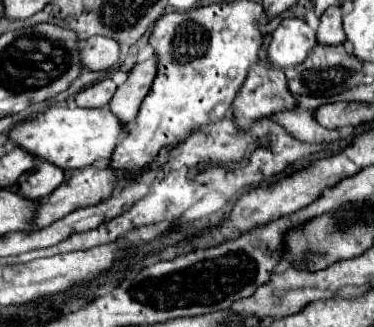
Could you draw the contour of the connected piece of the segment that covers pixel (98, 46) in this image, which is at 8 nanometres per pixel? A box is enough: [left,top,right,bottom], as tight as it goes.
[80,36,120,70]

